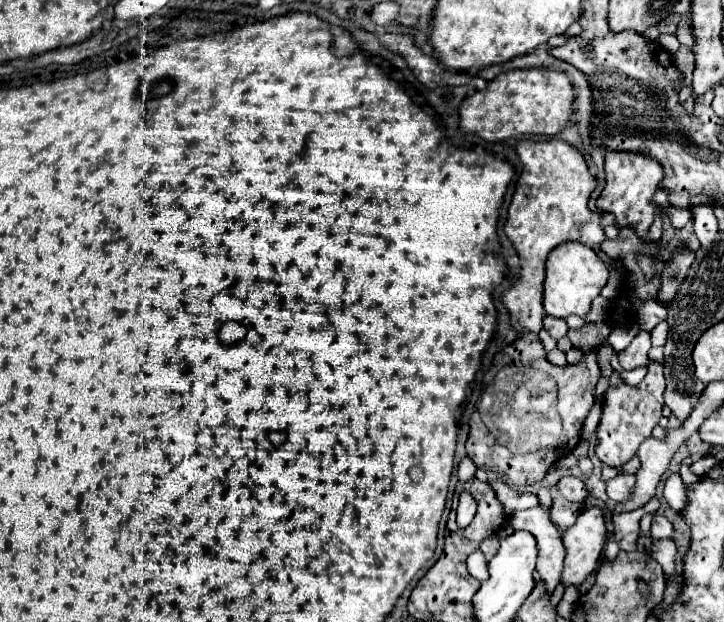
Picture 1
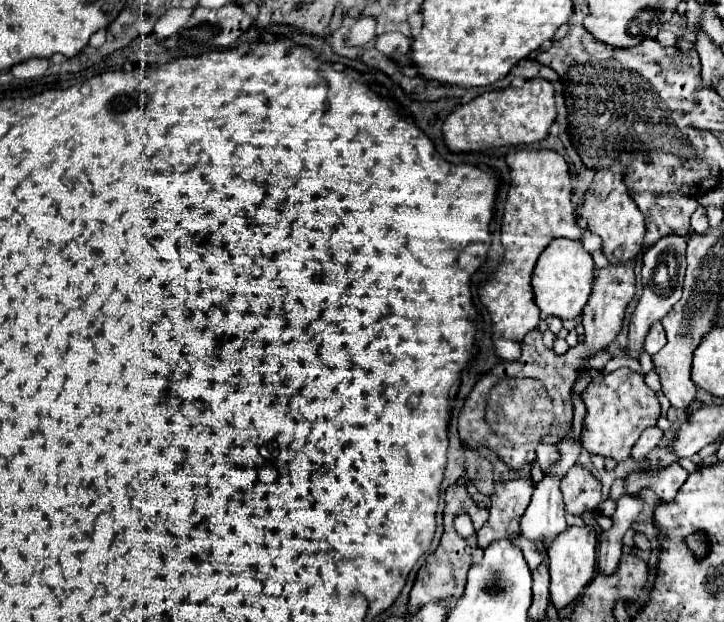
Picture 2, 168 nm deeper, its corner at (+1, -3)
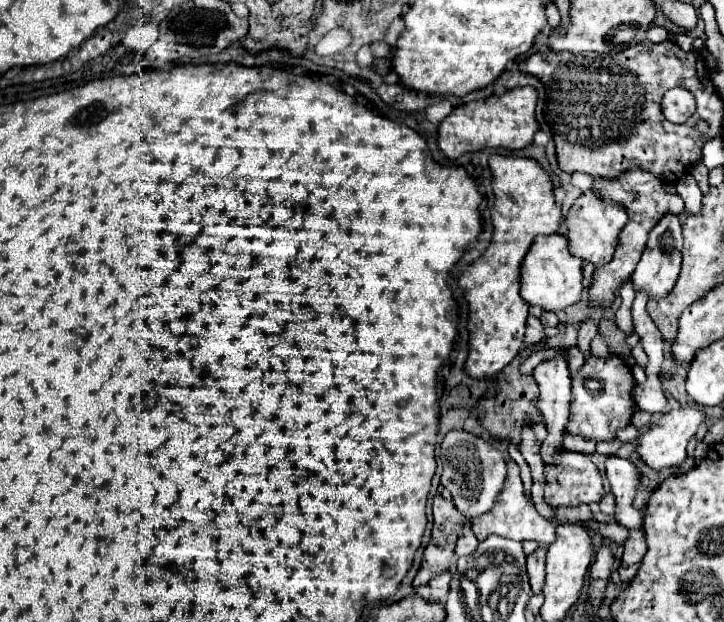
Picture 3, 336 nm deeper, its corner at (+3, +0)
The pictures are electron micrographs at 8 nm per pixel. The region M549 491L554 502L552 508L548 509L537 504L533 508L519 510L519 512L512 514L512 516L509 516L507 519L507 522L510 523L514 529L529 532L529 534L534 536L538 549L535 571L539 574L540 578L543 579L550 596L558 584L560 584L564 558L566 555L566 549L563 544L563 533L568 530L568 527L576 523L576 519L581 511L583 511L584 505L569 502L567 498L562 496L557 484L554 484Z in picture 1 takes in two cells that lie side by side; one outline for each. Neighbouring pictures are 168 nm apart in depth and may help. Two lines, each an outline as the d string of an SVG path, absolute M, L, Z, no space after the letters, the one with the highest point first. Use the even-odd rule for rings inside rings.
M554 484L549 491L554 502L552 508L549 509L549 517L556 524L560 533L564 533L568 530L568 527L576 523L576 519L581 511L583 511L584 505L569 502L567 498L562 496L557 484Z
M537 504L533 508L512 514L507 522L514 529L534 536L538 549L535 571L547 586L549 596L552 595L560 584L566 549L563 533L560 533L549 517L549 509Z

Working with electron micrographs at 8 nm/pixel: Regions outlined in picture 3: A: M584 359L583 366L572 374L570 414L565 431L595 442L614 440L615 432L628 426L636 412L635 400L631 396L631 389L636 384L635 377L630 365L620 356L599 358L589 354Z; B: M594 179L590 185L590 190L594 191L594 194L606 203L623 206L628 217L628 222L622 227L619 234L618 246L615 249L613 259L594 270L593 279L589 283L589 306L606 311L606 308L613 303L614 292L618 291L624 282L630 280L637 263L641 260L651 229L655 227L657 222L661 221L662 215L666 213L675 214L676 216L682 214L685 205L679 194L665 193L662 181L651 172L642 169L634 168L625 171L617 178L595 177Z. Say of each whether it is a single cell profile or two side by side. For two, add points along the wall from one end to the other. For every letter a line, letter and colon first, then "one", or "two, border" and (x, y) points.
A: one
B: one

